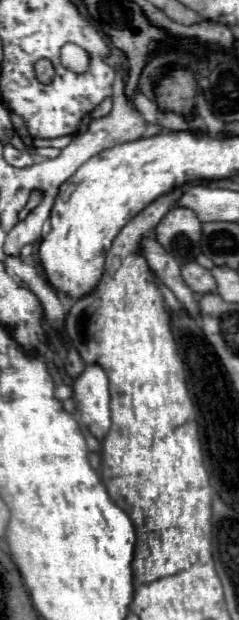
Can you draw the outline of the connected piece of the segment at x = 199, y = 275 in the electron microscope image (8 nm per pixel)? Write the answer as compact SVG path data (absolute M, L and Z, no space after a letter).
M196 261L192 263L186 263L182 267L182 277L186 281L186 285L198 293L198 295L204 295L204 293L214 293L216 291L216 279L212 277L212 273L204 267L200 267Z

